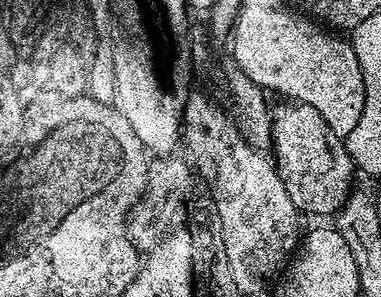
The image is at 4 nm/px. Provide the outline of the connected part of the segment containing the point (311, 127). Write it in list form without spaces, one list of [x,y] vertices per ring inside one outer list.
[[[284,100],[275,107],[272,119],[272,145],[271,149],[276,150],[274,161],[278,176],[282,176],[282,184],[286,184],[286,192],[290,195],[290,200],[294,200],[294,208],[297,212],[303,211],[308,214],[328,214],[335,215],[336,211],[344,207],[344,202],[354,189],[352,174],[354,167],[352,157],[348,151],[345,139],[326,124],[322,112],[318,108],[310,108],[308,102],[294,102]]]

